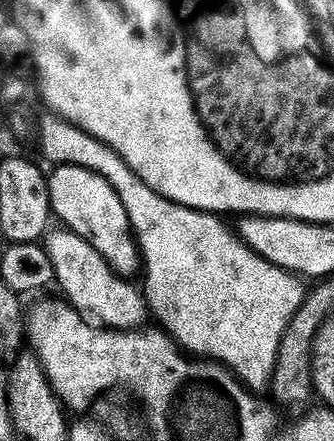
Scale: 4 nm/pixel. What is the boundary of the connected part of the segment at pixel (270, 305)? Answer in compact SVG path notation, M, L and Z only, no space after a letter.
M44 112L40 118L40 127L36 130L36 138L40 141L40 150L44 153L44 158L48 164L57 166L81 166L87 170L92 170L98 176L102 176L110 184L110 188L114 188L114 192L118 192L118 200L122 200L122 208L126 208L126 216L128 217L128 225L135 237L136 245L139 249L142 259L142 275L144 274L144 282L142 281L142 293L144 300L148 304L151 317L157 318L159 325L171 334L172 339L177 345L182 347L189 355L199 356L202 358L211 358L215 361L224 363L249 390L260 392L271 383L272 373L276 371L276 358L280 352L280 341L284 338L284 334L288 331L292 317L296 315L306 295L306 286L297 275L291 270L284 270L280 266L270 264L270 260L266 260L262 256L258 256L258 252L254 252L246 243L241 240L239 233L235 229L232 230L223 222L223 217L217 216L215 213L206 210L195 210L189 206L178 204L174 200L170 200L166 196L162 196L154 188L150 188L136 175L133 170L127 166L122 160L122 156L118 156L118 152L114 152L114 148L110 148L102 140L98 140L94 136L87 134L82 128L78 128L74 124L70 124L65 118L60 118L57 114Z

